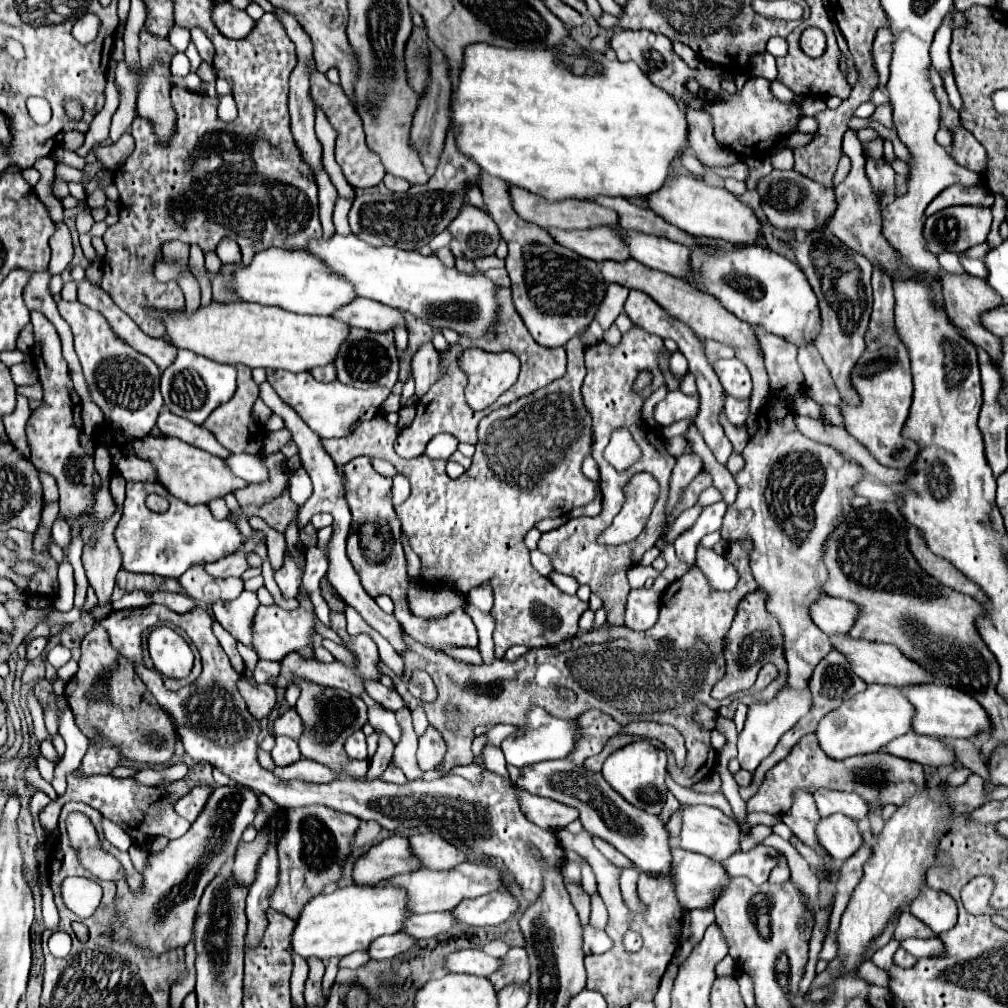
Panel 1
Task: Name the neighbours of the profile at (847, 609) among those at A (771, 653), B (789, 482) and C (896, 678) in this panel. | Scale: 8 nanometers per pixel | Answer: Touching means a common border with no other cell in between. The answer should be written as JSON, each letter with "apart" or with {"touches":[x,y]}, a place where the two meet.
{"A":"apart","B":{"touches":[813,621]},"C":{"touches":[839,633]}}

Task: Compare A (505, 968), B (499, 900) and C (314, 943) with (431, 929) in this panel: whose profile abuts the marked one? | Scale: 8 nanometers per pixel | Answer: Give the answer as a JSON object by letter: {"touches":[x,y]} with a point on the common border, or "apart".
{"A":"apart","B":{"touches":[453,916]},"C":{"touches":[404,921]}}

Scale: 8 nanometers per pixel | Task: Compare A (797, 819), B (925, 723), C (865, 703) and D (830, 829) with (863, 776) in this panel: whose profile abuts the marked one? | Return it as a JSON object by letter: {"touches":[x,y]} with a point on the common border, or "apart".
{"A":{"touches":[791,797]},"B":"apart","C":{"touches":[840,759]},"D":"apart"}

